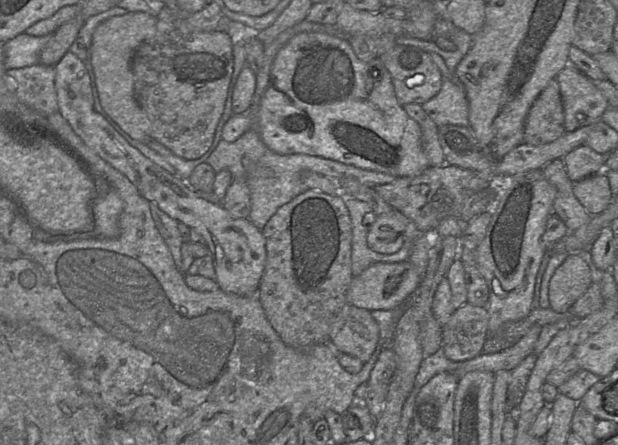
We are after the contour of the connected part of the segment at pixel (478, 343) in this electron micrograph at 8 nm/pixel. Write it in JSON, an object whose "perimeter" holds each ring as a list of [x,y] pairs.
{"perimeter":[[[466,302],[457,308],[442,327],[445,356],[455,362],[479,355],[488,337],[489,313],[486,306]]]}

